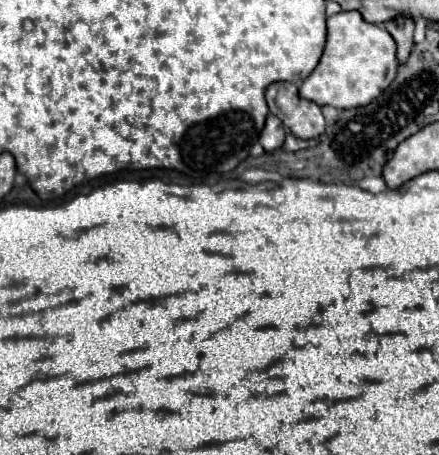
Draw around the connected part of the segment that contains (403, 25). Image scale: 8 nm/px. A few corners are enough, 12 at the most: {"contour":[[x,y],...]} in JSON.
{"contour":[[397,16],[383,26],[405,62],[413,44],[413,18]]}

